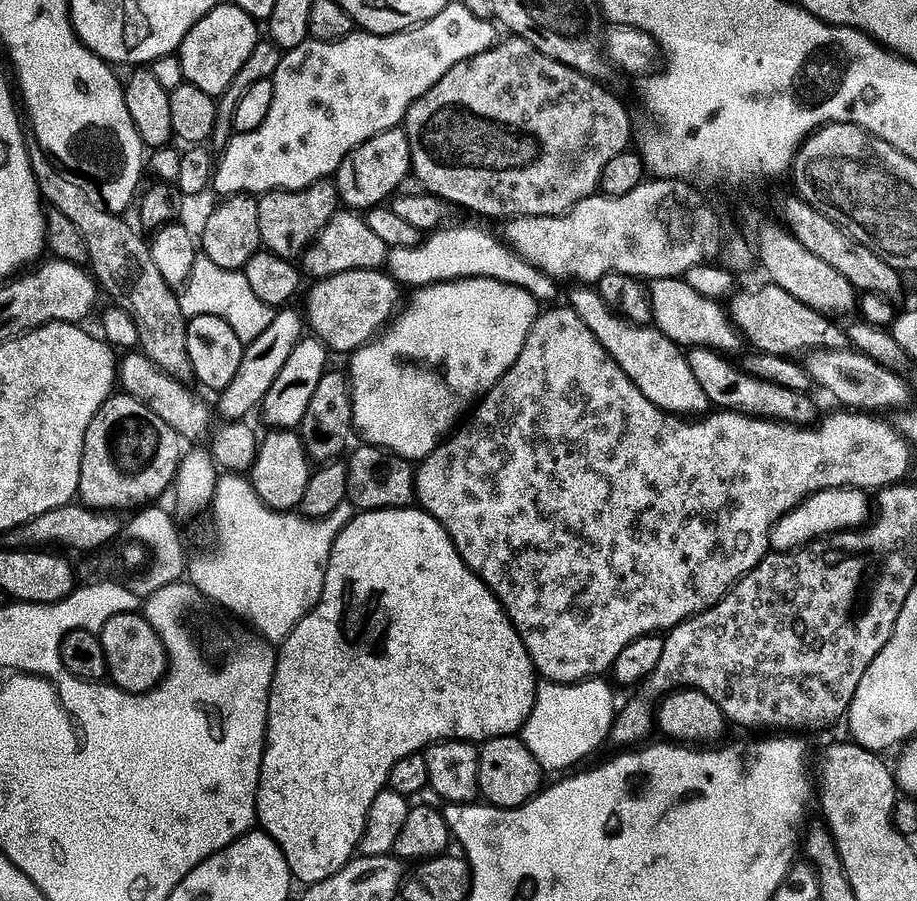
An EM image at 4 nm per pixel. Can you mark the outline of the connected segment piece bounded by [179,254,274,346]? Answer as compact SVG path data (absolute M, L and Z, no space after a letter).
M203 254L197 255L194 270L179 297L184 316L222 318L222 322L226 322L226 326L230 326L230 330L238 334L245 346L255 345L262 338L274 315L274 310L254 295L254 289L250 287L250 282L246 282L243 271L221 272L220 268L214 266L214 262L210 262L210 258Z

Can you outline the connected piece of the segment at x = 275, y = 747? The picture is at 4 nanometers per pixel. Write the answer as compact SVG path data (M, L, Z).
M419 506L383 508L379 512L361 511L353 515L352 521L334 542L319 604L314 611L306 614L306 618L302 618L302 622L298 622L295 630L278 648L276 672L272 676L272 689L268 695L267 740L256 795L259 827L280 847L293 877L299 883L301 880L301 885L322 882L338 874L338 870L345 868L357 855L370 806L374 806L374 798L385 791L394 762L415 752L424 752L431 744L442 740L483 742L499 736L517 735L532 716L537 691L538 673L518 630L510 622L499 598L485 586L482 578L472 573L470 566L466 566L443 526Z

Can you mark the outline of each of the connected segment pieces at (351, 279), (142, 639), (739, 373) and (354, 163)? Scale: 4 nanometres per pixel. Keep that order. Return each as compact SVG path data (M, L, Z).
M350 270L346 274L334 274L325 280L315 281L311 286L313 288L308 292L306 324L311 335L323 342L325 348L332 354L336 352L351 354L371 344L388 327L402 304L401 286L393 281L384 270Z
M136 610L114 614L114 618L100 628L98 635L106 656L107 679L115 687L132 696L144 696L164 681L168 673L166 646L144 614Z
M697 347L689 351L688 365L694 371L694 376L702 385L709 403L721 411L740 412L756 419L768 419L796 427L809 427L819 417L818 410L807 393L790 390L774 382L764 381L749 376L737 365L732 366L721 353L705 347Z
M398 127L370 138L370 142L352 151L336 172L334 183L345 209L367 210L387 205L403 189L404 179L411 176L410 142L403 127Z

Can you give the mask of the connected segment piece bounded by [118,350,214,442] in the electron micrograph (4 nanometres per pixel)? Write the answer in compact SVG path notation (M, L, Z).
M132 350L125 356L128 357L125 360L123 357L118 364L118 384L123 395L138 398L138 402L150 406L150 410L154 410L154 414L158 414L158 418L162 418L162 422L166 422L166 426L170 426L185 441L203 441L200 439L207 434L208 427L212 424L212 416L214 418L213 409L211 407L208 409L188 389L187 383L176 380L173 376L168 376L161 368L154 366L154 362L150 362L150 358L143 352Z

